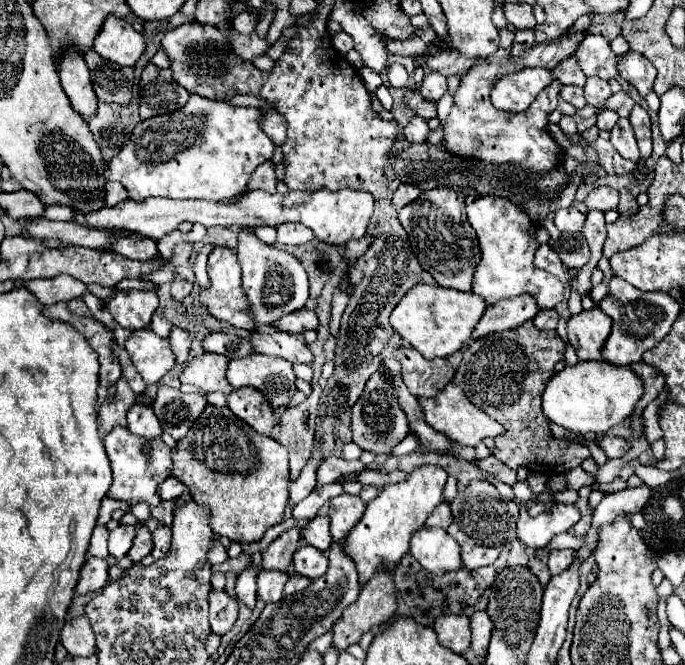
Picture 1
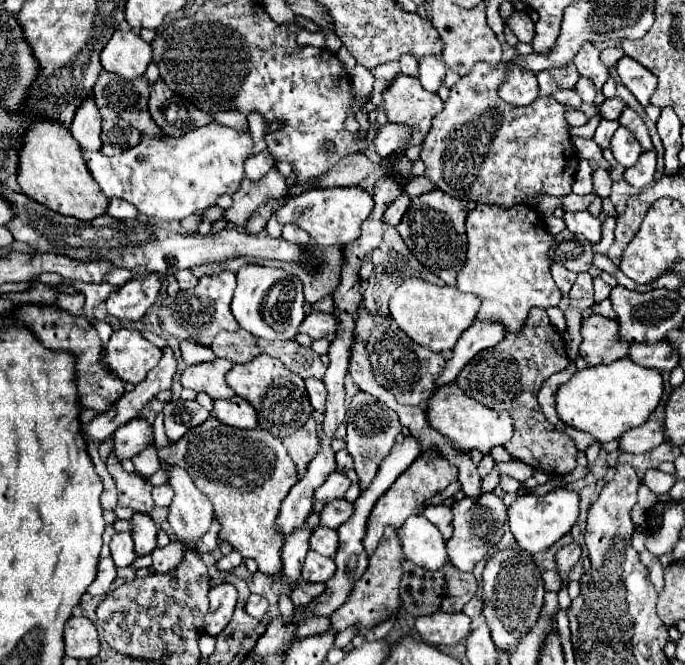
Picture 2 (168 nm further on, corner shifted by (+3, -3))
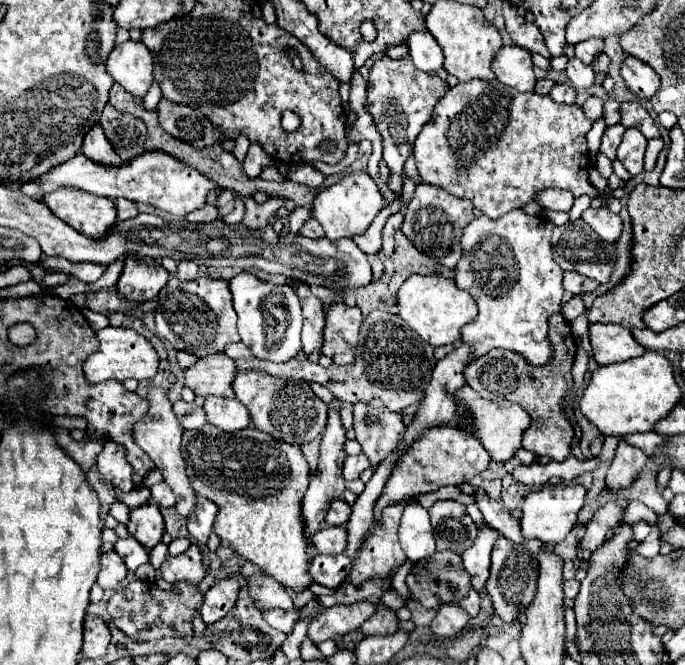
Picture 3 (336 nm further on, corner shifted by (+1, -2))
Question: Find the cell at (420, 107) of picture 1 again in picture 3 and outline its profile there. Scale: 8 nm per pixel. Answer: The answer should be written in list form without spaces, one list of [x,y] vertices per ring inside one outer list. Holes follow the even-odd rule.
[[[383,56],[377,60],[369,74],[365,110],[373,116],[379,134],[383,136],[383,160],[389,166],[387,188],[393,194],[401,194],[403,186],[403,166],[405,160],[413,154],[413,144],[423,124],[429,122],[435,104],[445,96],[449,86],[437,74],[425,74],[409,58],[393,60]]]

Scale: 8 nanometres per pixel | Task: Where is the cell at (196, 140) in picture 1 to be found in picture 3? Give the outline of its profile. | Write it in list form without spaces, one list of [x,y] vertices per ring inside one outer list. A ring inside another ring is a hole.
[[[159,150],[137,154],[129,162],[123,162],[121,166],[103,166],[99,162],[89,160],[83,152],[77,152],[71,160],[49,170],[47,176],[41,176],[35,182],[23,184],[23,192],[29,194],[29,198],[41,200],[45,192],[53,192],[57,190],[57,186],[73,186],[73,188],[81,188],[85,192],[91,192],[95,196],[105,196],[105,198],[127,198],[137,204],[143,202],[159,210],[165,210],[173,216],[181,216],[181,218],[201,208],[205,204],[207,194],[217,190],[217,184],[211,178],[203,176],[193,166],[177,160],[175,156],[159,152]]]

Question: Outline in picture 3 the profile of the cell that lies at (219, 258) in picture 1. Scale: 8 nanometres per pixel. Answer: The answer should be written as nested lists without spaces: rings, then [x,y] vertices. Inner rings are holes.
[[[173,278],[165,284],[165,290],[157,296],[155,324],[159,338],[173,344],[175,350],[185,350],[197,358],[223,352],[225,344],[239,342],[237,336],[237,314],[229,292],[229,282],[215,278],[197,278],[193,282],[179,282],[173,286]]]

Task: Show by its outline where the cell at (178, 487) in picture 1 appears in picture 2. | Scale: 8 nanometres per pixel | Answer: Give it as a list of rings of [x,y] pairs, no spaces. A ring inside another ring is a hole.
[[[161,485],[161,487],[153,487],[153,501],[155,505],[171,505],[171,499],[173,499],[173,493],[171,493],[171,487],[169,485]]]

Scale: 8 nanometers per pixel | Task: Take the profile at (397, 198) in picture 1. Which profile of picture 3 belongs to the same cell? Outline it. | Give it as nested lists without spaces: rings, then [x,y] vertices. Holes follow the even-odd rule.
[[[397,212],[397,214],[389,216],[389,220],[387,220],[385,228],[383,228],[383,252],[385,252],[387,258],[393,252],[393,234],[401,228],[401,224],[403,224],[403,212]]]

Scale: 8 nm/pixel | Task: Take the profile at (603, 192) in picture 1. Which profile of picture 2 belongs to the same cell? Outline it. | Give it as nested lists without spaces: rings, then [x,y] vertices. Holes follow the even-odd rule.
[[[569,193],[569,195],[561,197],[561,207],[565,211],[585,211],[593,199],[595,199],[595,193],[591,193],[591,195],[575,195],[575,193]]]

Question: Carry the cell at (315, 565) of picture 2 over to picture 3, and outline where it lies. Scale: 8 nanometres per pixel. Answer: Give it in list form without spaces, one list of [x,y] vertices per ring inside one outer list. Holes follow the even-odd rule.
[[[317,554],[309,564],[309,574],[317,584],[333,590],[343,584],[351,566],[353,566],[353,560],[349,560],[349,556],[345,554],[339,554],[339,556]]]

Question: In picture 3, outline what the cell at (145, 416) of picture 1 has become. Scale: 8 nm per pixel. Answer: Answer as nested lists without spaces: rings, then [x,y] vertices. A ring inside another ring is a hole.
[[[107,440],[103,452],[97,456],[97,468],[103,474],[101,478],[109,480],[113,486],[119,486],[123,492],[129,492],[129,488],[133,488],[133,466],[127,460],[125,446]]]

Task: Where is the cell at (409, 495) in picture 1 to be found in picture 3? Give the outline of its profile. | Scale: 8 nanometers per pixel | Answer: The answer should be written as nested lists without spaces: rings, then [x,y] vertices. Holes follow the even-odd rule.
[[[437,426],[431,428],[423,438],[419,438],[409,450],[401,456],[397,462],[391,478],[385,484],[383,494],[379,496],[374,506],[374,517],[381,522],[381,511],[391,505],[395,505],[405,496],[417,496],[431,490],[437,490],[441,486],[457,486],[463,482],[469,482],[473,476],[483,472],[489,466],[489,454],[485,448],[481,448],[479,440],[473,440],[469,432],[457,428],[457,426]]]

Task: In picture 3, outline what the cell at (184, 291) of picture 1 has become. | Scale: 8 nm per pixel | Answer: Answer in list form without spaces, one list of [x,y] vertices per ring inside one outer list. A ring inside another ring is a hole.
[[[183,260],[183,262],[179,262],[175,276],[179,280],[195,280],[199,276],[199,266],[193,264],[193,262],[189,262],[189,260]]]

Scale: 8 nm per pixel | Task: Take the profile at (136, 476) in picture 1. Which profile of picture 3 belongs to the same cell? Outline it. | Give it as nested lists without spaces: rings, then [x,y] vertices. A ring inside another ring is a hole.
[[[143,484],[139,486],[133,486],[131,492],[121,492],[119,488],[115,488],[115,494],[117,494],[117,500],[121,500],[123,504],[127,504],[129,508],[137,508],[137,506],[143,506],[151,500],[151,490]]]

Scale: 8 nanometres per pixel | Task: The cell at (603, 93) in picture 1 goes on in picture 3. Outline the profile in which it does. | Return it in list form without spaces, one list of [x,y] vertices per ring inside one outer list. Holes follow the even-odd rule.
[[[573,58],[567,62],[567,68],[565,68],[573,88],[591,88],[593,82],[595,82],[595,72],[591,66],[583,64],[581,60]]]

